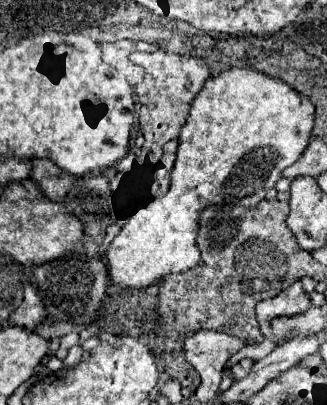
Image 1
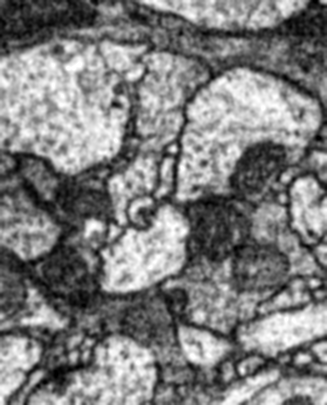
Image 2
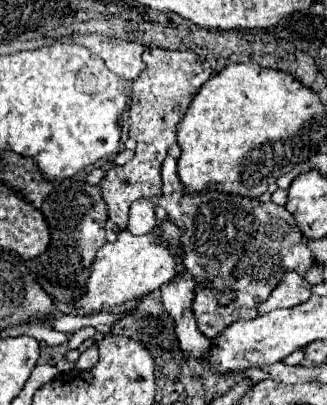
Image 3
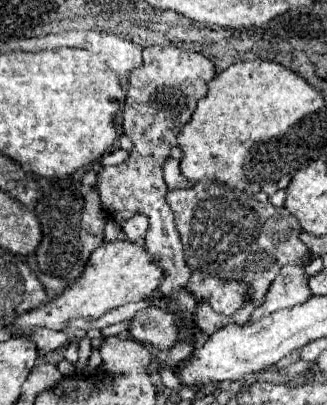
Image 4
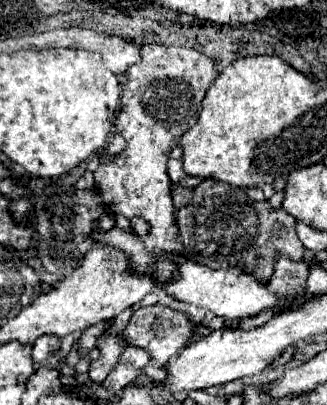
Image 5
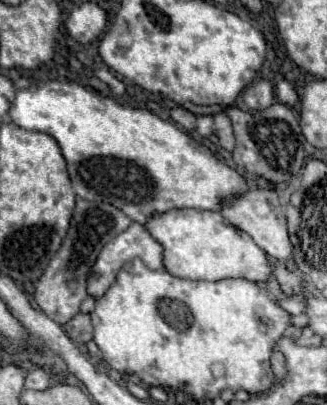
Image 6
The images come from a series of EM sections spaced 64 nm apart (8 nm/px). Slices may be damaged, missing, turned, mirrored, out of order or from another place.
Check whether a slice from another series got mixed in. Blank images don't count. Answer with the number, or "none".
6

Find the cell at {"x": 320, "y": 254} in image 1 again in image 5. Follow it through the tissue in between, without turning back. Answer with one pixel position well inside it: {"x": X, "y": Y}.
{"x": 315, "y": 241}

